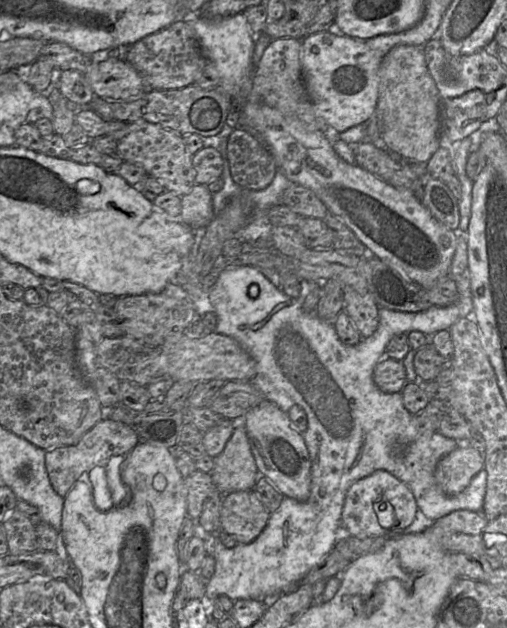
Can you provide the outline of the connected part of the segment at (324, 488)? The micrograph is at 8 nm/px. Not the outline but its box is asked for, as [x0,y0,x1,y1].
[205,266,487,605]

